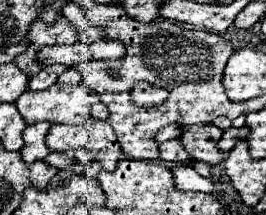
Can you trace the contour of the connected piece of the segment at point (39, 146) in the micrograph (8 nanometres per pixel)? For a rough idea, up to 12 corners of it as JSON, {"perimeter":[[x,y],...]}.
{"perimeter":[[31,124],[23,132],[25,162],[49,154],[45,136],[51,124]]}

